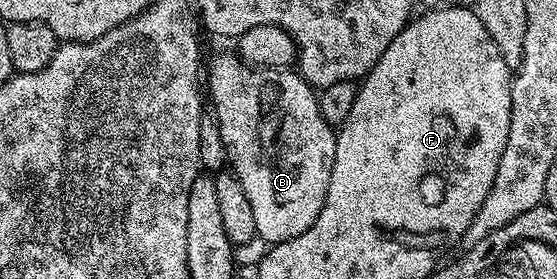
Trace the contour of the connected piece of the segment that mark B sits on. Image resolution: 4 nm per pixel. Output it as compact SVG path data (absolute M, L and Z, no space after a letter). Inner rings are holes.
M235 53L229 55L217 55L213 60L208 60L207 63L207 91L213 94L213 107L211 107L212 114L217 116L217 128L223 137L223 145L229 154L228 166L231 168L233 174L239 177L239 181L243 185L243 193L247 193L247 201L251 201L251 210L255 213L255 225L257 226L258 236L263 240L266 239L266 244L272 245L275 243L282 243L283 241L291 241L295 237L299 237L299 233L307 233L307 229L311 229L311 225L315 225L315 217L319 217L319 209L323 209L323 201L327 197L327 185L331 181L331 165L335 157L335 145L337 144L337 131L321 116L321 110L317 104L318 92L310 87L309 82L305 80L300 73L293 69L286 69L283 67L250 67L247 63L242 63L241 59Z

